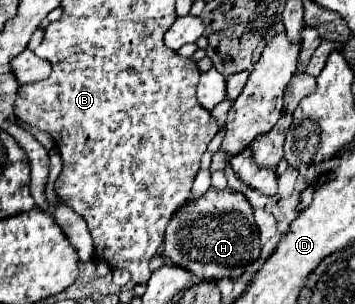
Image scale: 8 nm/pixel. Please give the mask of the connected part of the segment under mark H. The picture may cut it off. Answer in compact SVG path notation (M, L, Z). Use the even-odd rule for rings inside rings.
M208 190L200 200L188 202L186 208L172 216L164 234L162 254L166 264L182 264L182 268L190 268L200 278L238 280L260 256L260 236L246 196L230 190Z

